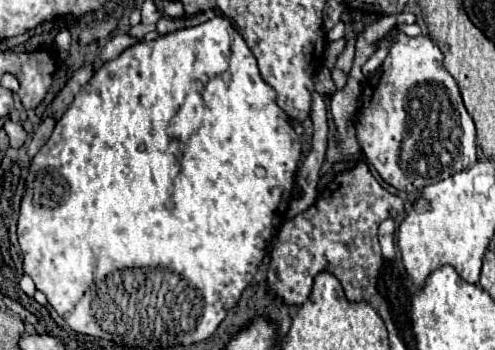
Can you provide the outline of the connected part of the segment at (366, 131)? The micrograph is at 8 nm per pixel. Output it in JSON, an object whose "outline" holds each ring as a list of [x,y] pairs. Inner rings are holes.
{"outline":[[[395,34],[395,42],[389,50],[389,56],[379,66],[377,78],[379,82],[375,80],[375,86],[367,86],[363,92],[363,106],[355,126],[363,154],[387,184],[397,190],[415,192],[477,162],[473,118],[465,110],[453,76],[443,66],[443,54],[437,44],[425,36],[409,38],[405,34]]]}

